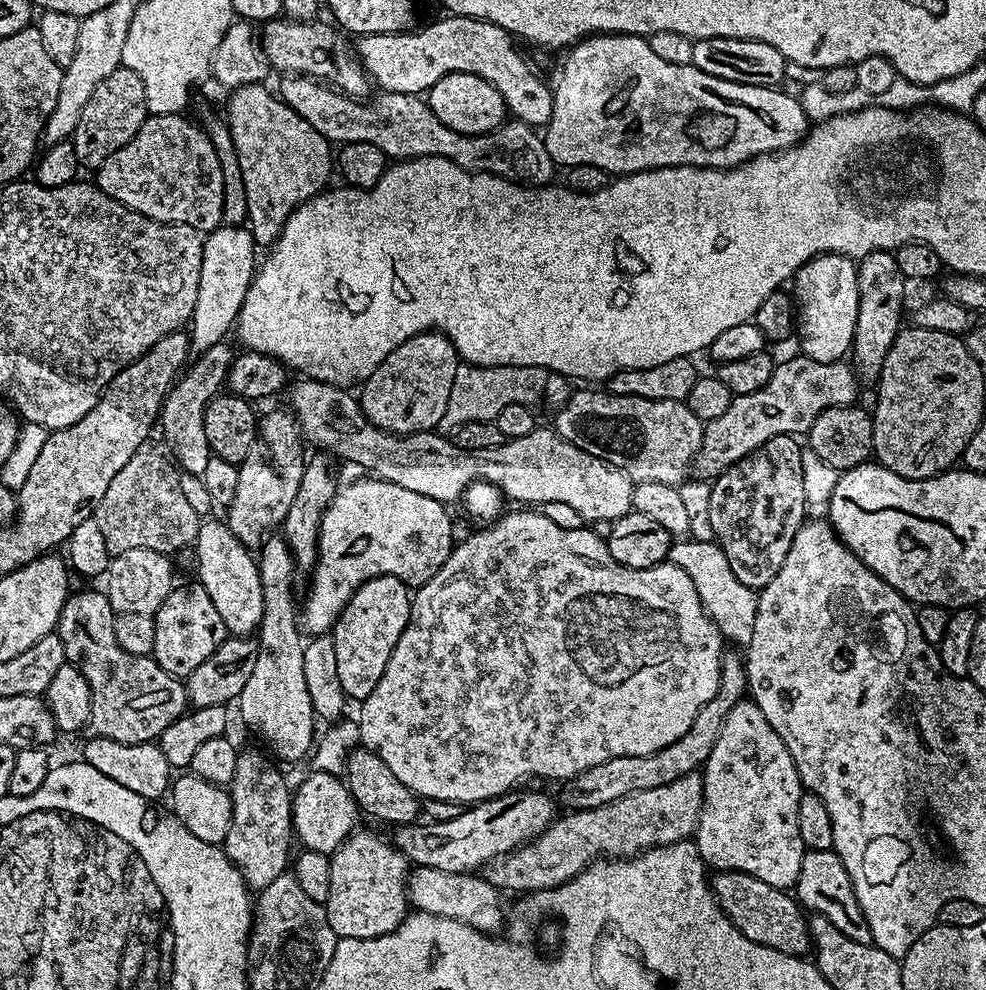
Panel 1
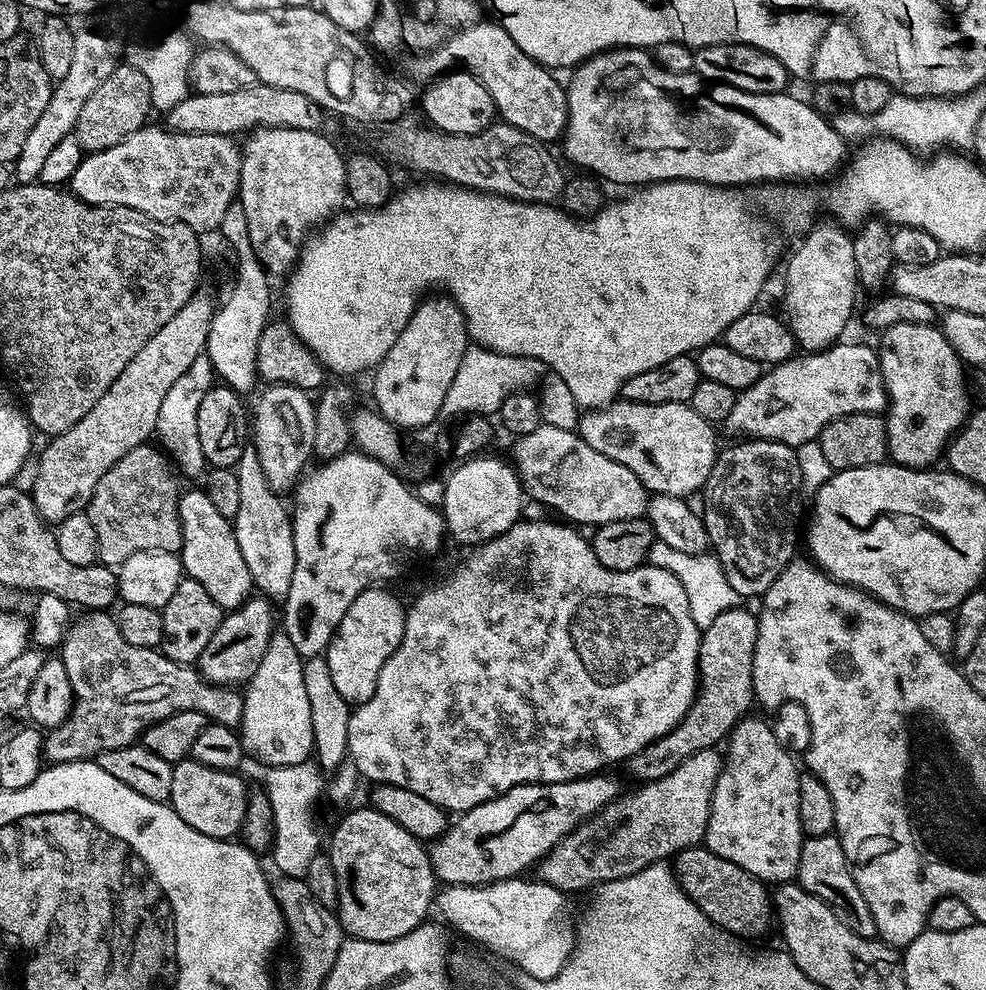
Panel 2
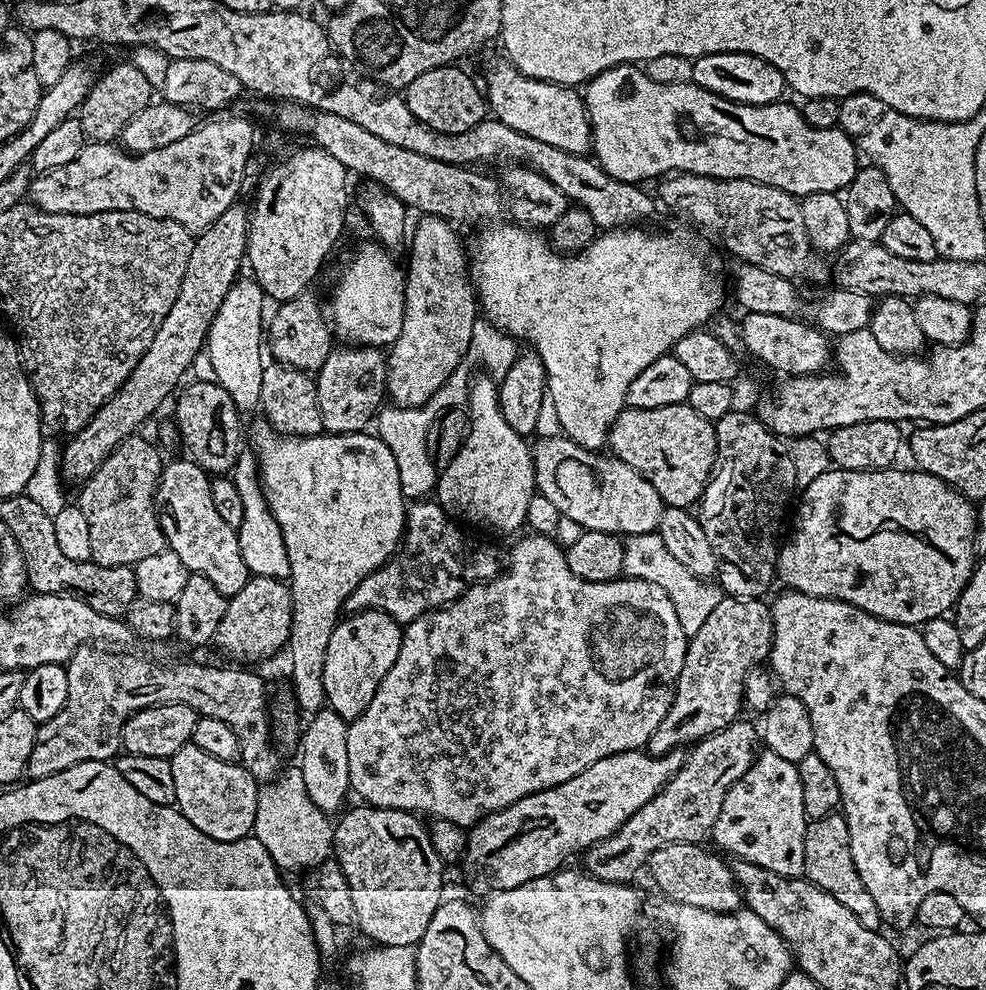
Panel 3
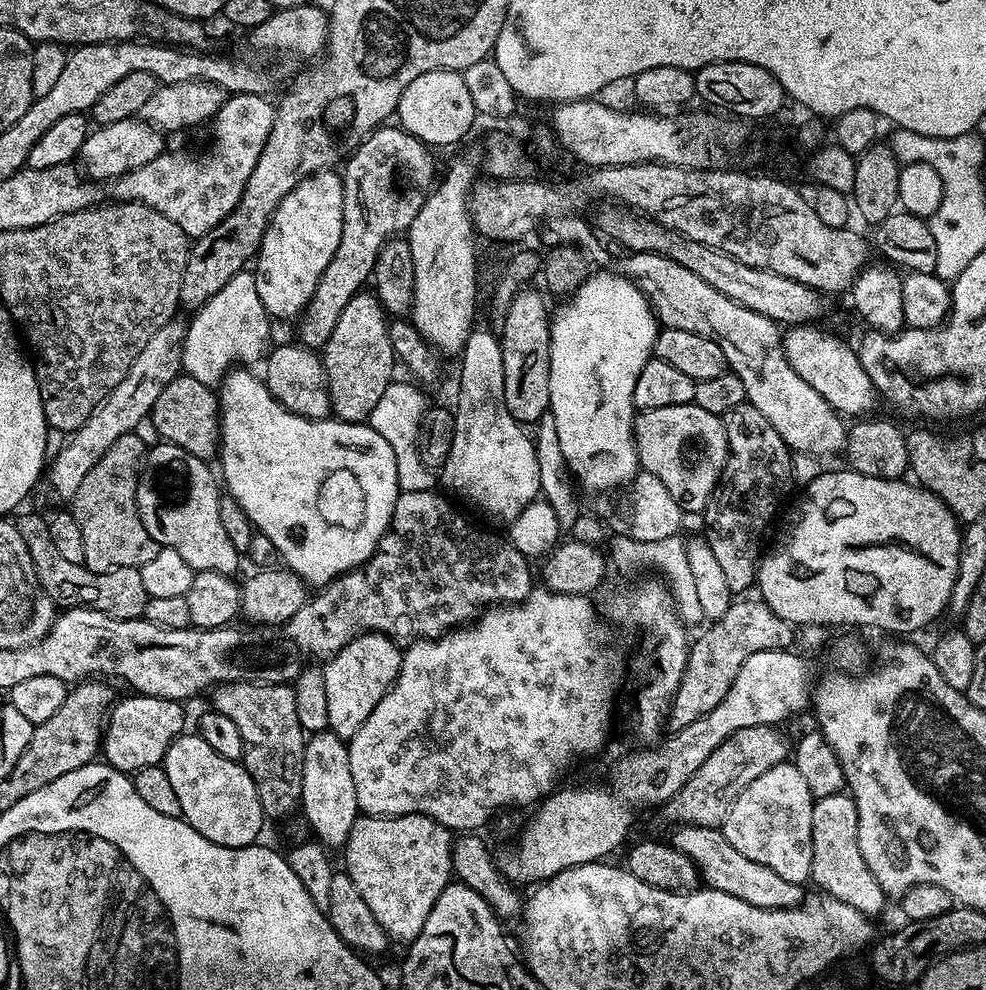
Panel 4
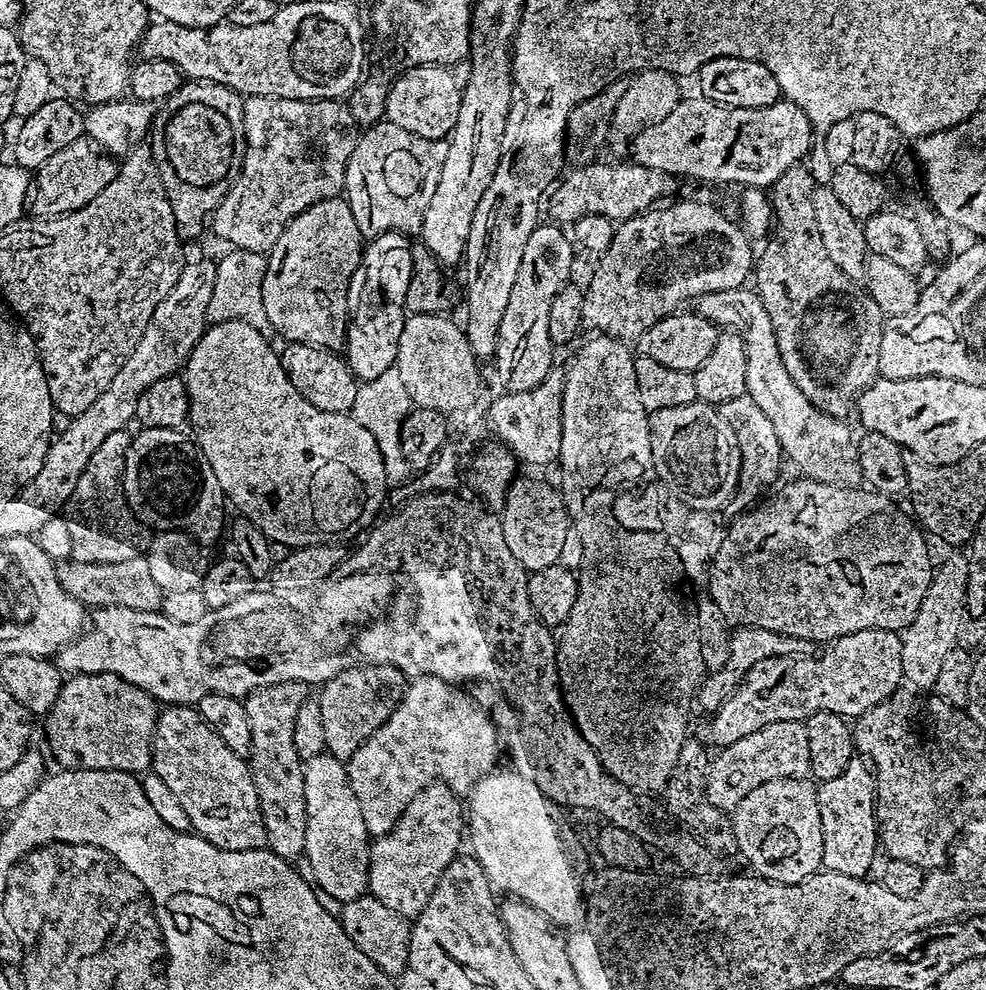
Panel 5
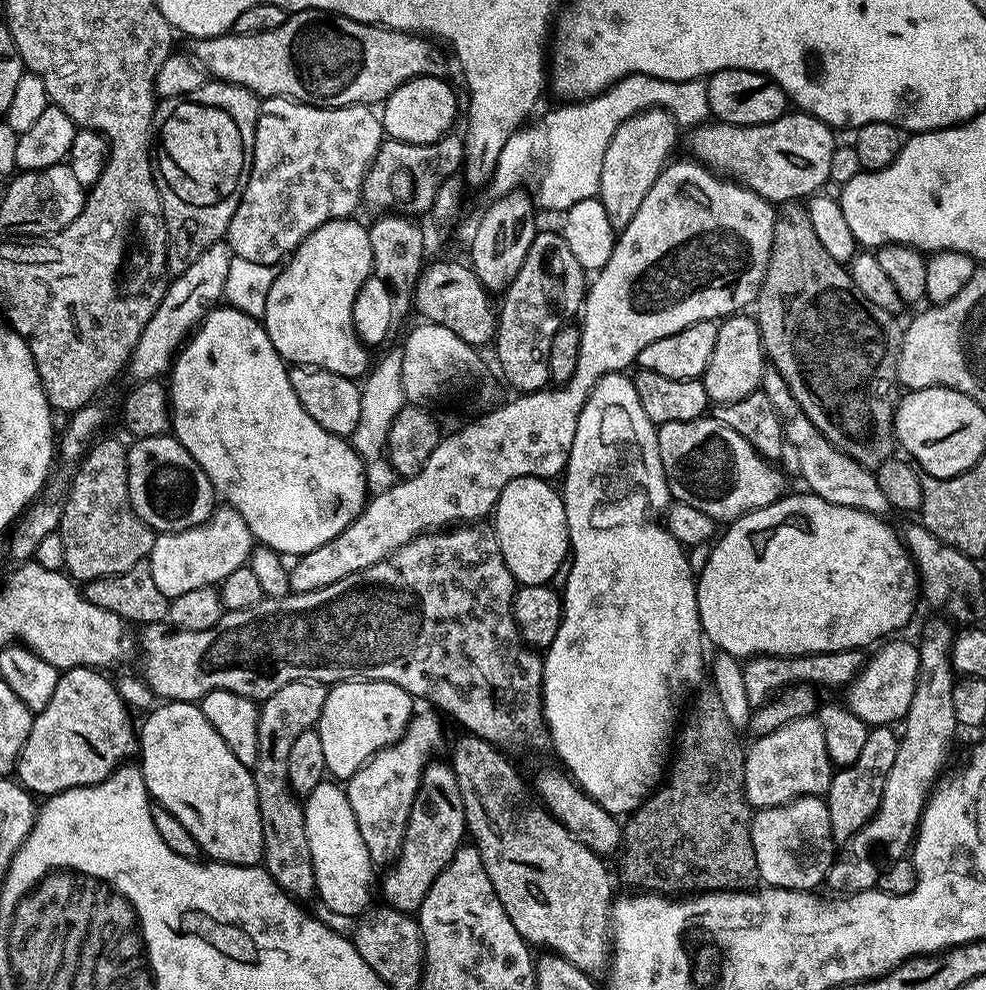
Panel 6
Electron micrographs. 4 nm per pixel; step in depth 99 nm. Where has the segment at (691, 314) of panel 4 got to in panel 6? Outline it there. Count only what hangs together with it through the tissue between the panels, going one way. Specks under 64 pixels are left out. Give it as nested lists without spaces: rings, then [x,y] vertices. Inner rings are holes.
[[[765,367],[762,390],[775,406],[776,413],[780,415],[780,423],[784,425],[784,439],[794,446],[794,450],[798,454],[801,466],[799,479],[805,480],[809,484],[805,485],[810,489],[812,495],[820,496],[826,502],[834,502],[838,506],[850,506],[863,512],[884,514],[889,511],[886,494],[882,494],[875,475],[869,469],[863,468],[857,460],[835,448],[820,433],[818,426],[814,426],[814,422],[810,422],[810,418],[806,418],[806,414],[790,394],[782,374],[778,374],[776,368]]]

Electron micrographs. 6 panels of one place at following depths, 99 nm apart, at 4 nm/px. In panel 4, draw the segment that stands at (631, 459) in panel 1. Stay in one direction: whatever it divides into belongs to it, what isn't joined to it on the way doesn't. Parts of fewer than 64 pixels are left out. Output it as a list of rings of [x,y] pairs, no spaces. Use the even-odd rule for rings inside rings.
[[[695,402],[682,406],[662,406],[658,410],[646,410],[637,415],[634,435],[641,469],[663,482],[685,513],[703,513],[717,491],[728,462],[728,439],[723,419],[710,414],[710,410],[702,410],[702,406]]]

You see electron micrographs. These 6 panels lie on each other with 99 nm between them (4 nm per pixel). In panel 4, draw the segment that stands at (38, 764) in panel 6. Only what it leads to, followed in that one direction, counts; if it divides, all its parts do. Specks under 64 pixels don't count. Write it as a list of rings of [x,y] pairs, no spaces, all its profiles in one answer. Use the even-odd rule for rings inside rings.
[[[128,694],[125,700],[117,699],[113,703],[102,729],[102,760],[112,768],[125,774],[135,774],[143,768],[155,768],[164,759],[165,750],[184,731],[185,705],[179,700],[167,700],[161,696],[142,696]]]

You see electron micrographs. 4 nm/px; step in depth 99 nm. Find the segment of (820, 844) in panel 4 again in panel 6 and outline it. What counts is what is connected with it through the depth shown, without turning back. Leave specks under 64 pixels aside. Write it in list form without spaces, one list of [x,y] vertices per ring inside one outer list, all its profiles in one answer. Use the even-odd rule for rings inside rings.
[[[888,726],[873,727],[866,738],[866,746],[858,754],[858,762],[854,762],[849,768],[839,769],[833,775],[826,793],[833,841],[851,841],[852,837],[858,834],[858,830],[862,830],[862,826],[872,821],[872,817],[880,808],[886,774],[890,774],[890,766],[896,757],[898,736],[892,731]]]

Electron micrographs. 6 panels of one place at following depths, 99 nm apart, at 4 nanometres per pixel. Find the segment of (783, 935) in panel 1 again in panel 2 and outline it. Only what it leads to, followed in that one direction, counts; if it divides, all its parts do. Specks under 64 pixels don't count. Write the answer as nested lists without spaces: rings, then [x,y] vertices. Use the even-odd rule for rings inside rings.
[[[697,846],[677,853],[672,865],[684,893],[727,934],[736,938],[754,938],[762,935],[770,922],[773,923],[774,904],[767,885],[734,862],[718,858],[708,848]]]

